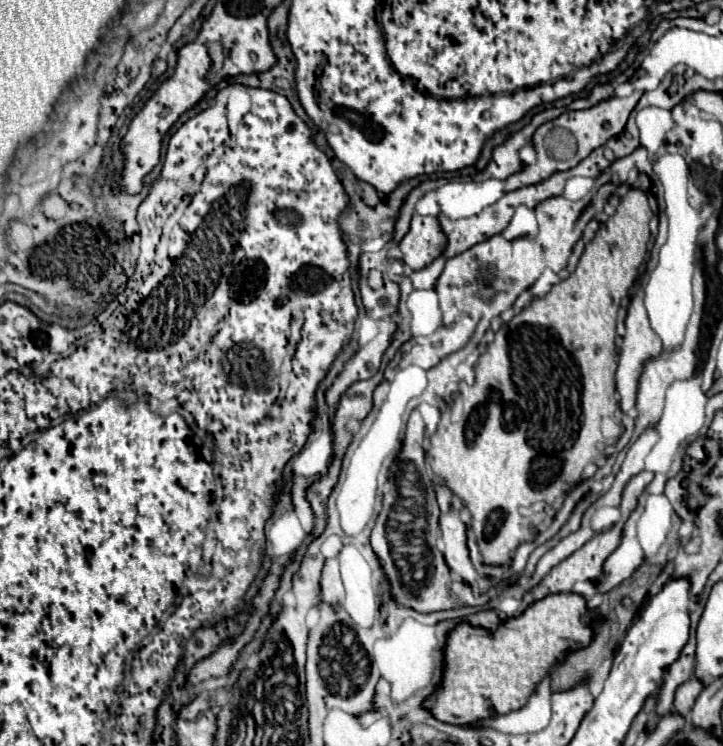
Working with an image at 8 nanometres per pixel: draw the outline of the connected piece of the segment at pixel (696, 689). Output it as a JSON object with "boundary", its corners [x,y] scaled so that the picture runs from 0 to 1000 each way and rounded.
{"boundary":[[[953,909],[945,920],[939,920],[934,928],[934,954],[947,962],[956,954],[970,925],[972,925],[972,917],[961,909]]]}

